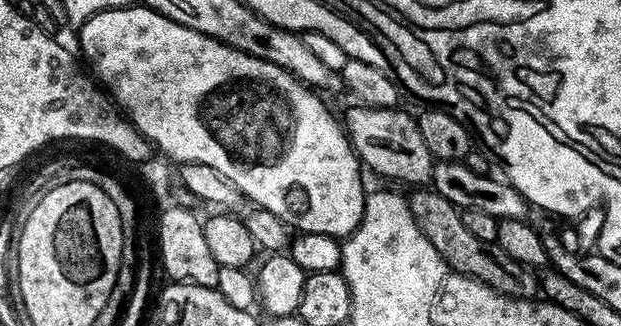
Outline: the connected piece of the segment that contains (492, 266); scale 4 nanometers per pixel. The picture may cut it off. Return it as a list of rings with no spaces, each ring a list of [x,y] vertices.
[[[434,189],[414,191],[417,192],[413,196],[409,195],[407,199],[411,215],[415,219],[415,224],[422,230],[424,237],[431,241],[450,272],[471,277],[499,293],[510,295],[512,299],[533,299],[538,294],[538,276],[519,261],[507,257],[507,253],[503,253],[503,249],[496,243],[488,243],[475,237],[475,234],[463,225],[461,211],[455,204]]]

